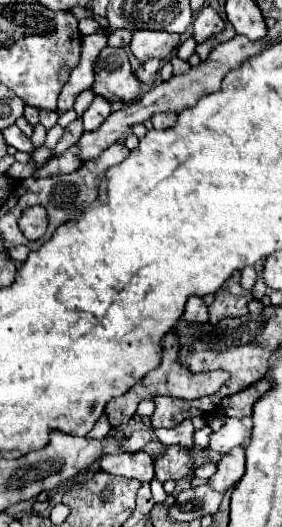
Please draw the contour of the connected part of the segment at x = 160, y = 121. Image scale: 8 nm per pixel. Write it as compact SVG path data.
M159 112L159 114L151 116L151 122L153 122L153 128L165 130L177 122L177 114L175 112Z

